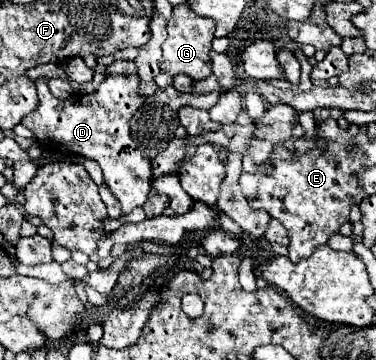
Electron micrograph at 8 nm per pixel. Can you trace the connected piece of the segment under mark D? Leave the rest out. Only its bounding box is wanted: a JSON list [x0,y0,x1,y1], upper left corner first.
[21,74,153,214]

